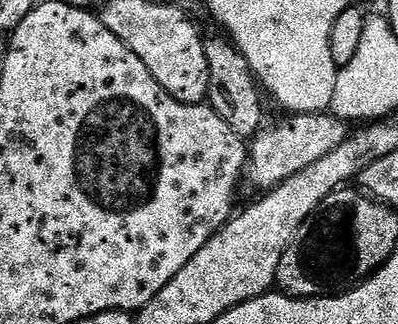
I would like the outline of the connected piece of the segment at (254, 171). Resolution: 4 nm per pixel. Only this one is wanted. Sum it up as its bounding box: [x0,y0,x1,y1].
[247,112,351,192]

